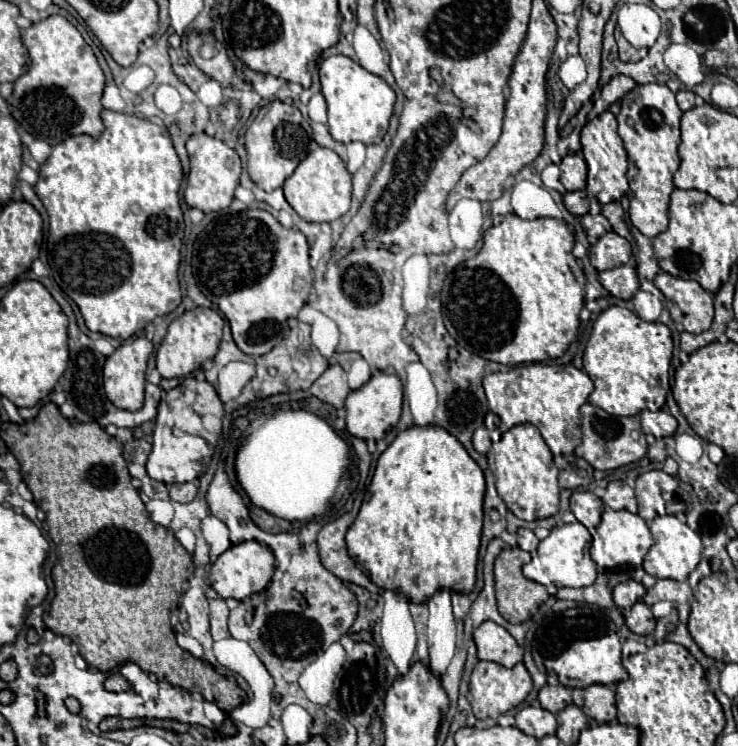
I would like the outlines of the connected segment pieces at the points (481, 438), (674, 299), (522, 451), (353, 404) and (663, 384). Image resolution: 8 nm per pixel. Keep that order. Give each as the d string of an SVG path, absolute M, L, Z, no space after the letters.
M485 426L477 428L472 437L472 443L479 453L486 454L491 449L492 442L488 439L488 430Z
M659 272L655 286L663 292L671 318L681 324L685 332L699 334L711 328L713 296L695 280L683 280L667 272Z
M517 424L501 436L501 440L493 446L493 452L495 486L507 508L527 522L555 516L559 510L557 466L545 440L539 436L539 430L533 424Z
M375 372L365 386L361 386L359 390L353 390L345 400L347 430L361 440L375 440L375 442L383 440L387 430L397 426L401 418L401 402L403 402L403 388L399 378L395 374Z
M609 306L593 322L593 330L583 354L583 368L595 384L589 404L613 416L637 416L641 410L657 412L669 392L673 338L661 322L645 322L629 308Z

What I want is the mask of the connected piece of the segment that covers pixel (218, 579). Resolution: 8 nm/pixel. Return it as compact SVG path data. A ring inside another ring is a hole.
M251 540L251 542L241 542L241 544L235 544L231 546L227 552L223 552L213 564L211 564L211 570L207 574L207 582L215 588L215 592L221 596L221 598L235 598L235 600L245 600L247 596L251 594L257 594L261 590L265 590L265 586L269 584L271 576L273 576L273 570L275 570L275 556L273 552Z

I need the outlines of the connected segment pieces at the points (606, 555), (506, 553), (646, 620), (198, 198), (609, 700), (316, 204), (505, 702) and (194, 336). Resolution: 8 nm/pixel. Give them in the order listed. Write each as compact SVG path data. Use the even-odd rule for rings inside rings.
M603 507L601 524L595 528L587 528L592 537L590 555L599 571L616 569L619 566L633 566L639 568L643 564L645 554L655 544L653 536L645 524L645 520L637 514L626 510L611 510Z
M505 548L497 560L495 560L495 594L497 594L497 606L501 616L511 622L511 624L521 624L525 620L531 618L531 614L549 598L549 592L545 590L545 586L527 580L521 574L521 568L525 562L529 562L531 556L527 552L523 552L521 548Z
M637 602L637 604L631 608L631 612L627 614L625 622L627 622L627 626L629 626L631 632L641 634L641 636L653 634L655 624L657 624L655 616L651 614L651 608L649 608L647 604L643 604L643 602Z
M205 132L195 134L187 140L187 152L191 160L191 170L187 176L187 186L185 186L185 202L191 208L197 208L205 214L223 210L231 204L233 192L239 184L239 174L241 174L241 160L233 148L229 148L225 142L207 136Z
M591 684L583 690L585 706L583 712L597 720L597 722L613 722L617 708L615 708L615 692L603 684Z
M313 140L309 142L307 153L303 162L293 172L293 176L289 176L283 184L285 198L305 222L317 222L317 224L333 222L349 210L351 174L347 172L343 160L335 152L319 146Z
M479 660L473 668L473 674L471 674L471 682L469 682L469 692L471 692L471 706L473 706L473 714L475 718L479 720L487 720L487 718L497 718L499 714L519 706L527 694L531 692L533 688L533 680L527 672L527 668L523 664L517 664L513 668L505 668L501 664L495 664L495 662L485 662L485 660Z
M197 308L197 310L187 310L179 318L175 318L167 334L157 350L157 370L163 378L185 378L197 368L203 366L205 360L211 360L219 348L221 342L221 332L223 332L223 318L211 310L211 308Z

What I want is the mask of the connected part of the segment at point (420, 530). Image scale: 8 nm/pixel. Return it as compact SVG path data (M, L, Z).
M411 426L399 432L377 460L377 468L363 498L361 510L345 536L349 556L365 568L373 584L381 586L383 590L395 588L395 592L403 592L403 596L407 596L407 600L413 604L427 602L439 588L469 594L475 586L483 526L483 496L483 470L455 436L439 426Z

